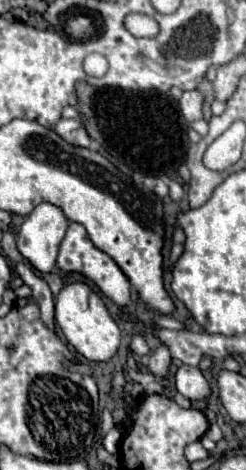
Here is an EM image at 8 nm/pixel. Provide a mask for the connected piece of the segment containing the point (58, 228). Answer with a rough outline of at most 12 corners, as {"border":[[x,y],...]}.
{"border":[[38,204],[18,232],[18,252],[52,272],[66,234],[64,212]]}

